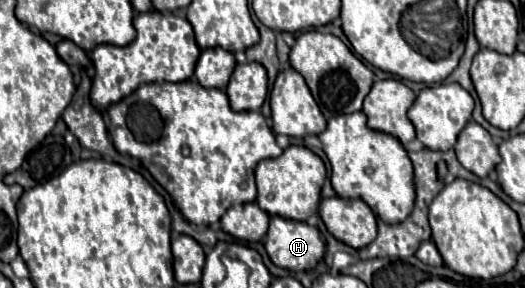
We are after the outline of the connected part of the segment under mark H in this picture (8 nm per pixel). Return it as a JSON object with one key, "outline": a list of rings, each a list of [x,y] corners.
{"outline":[[[273,215],[265,237],[265,251],[277,267],[303,271],[313,269],[323,259],[325,243],[317,227]]]}

